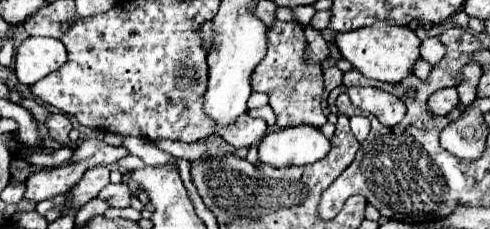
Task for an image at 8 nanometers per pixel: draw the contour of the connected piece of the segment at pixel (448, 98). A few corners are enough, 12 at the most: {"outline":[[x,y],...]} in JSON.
{"outline":[[441,88],[429,98],[429,110],[449,114],[459,96],[453,88]]}

